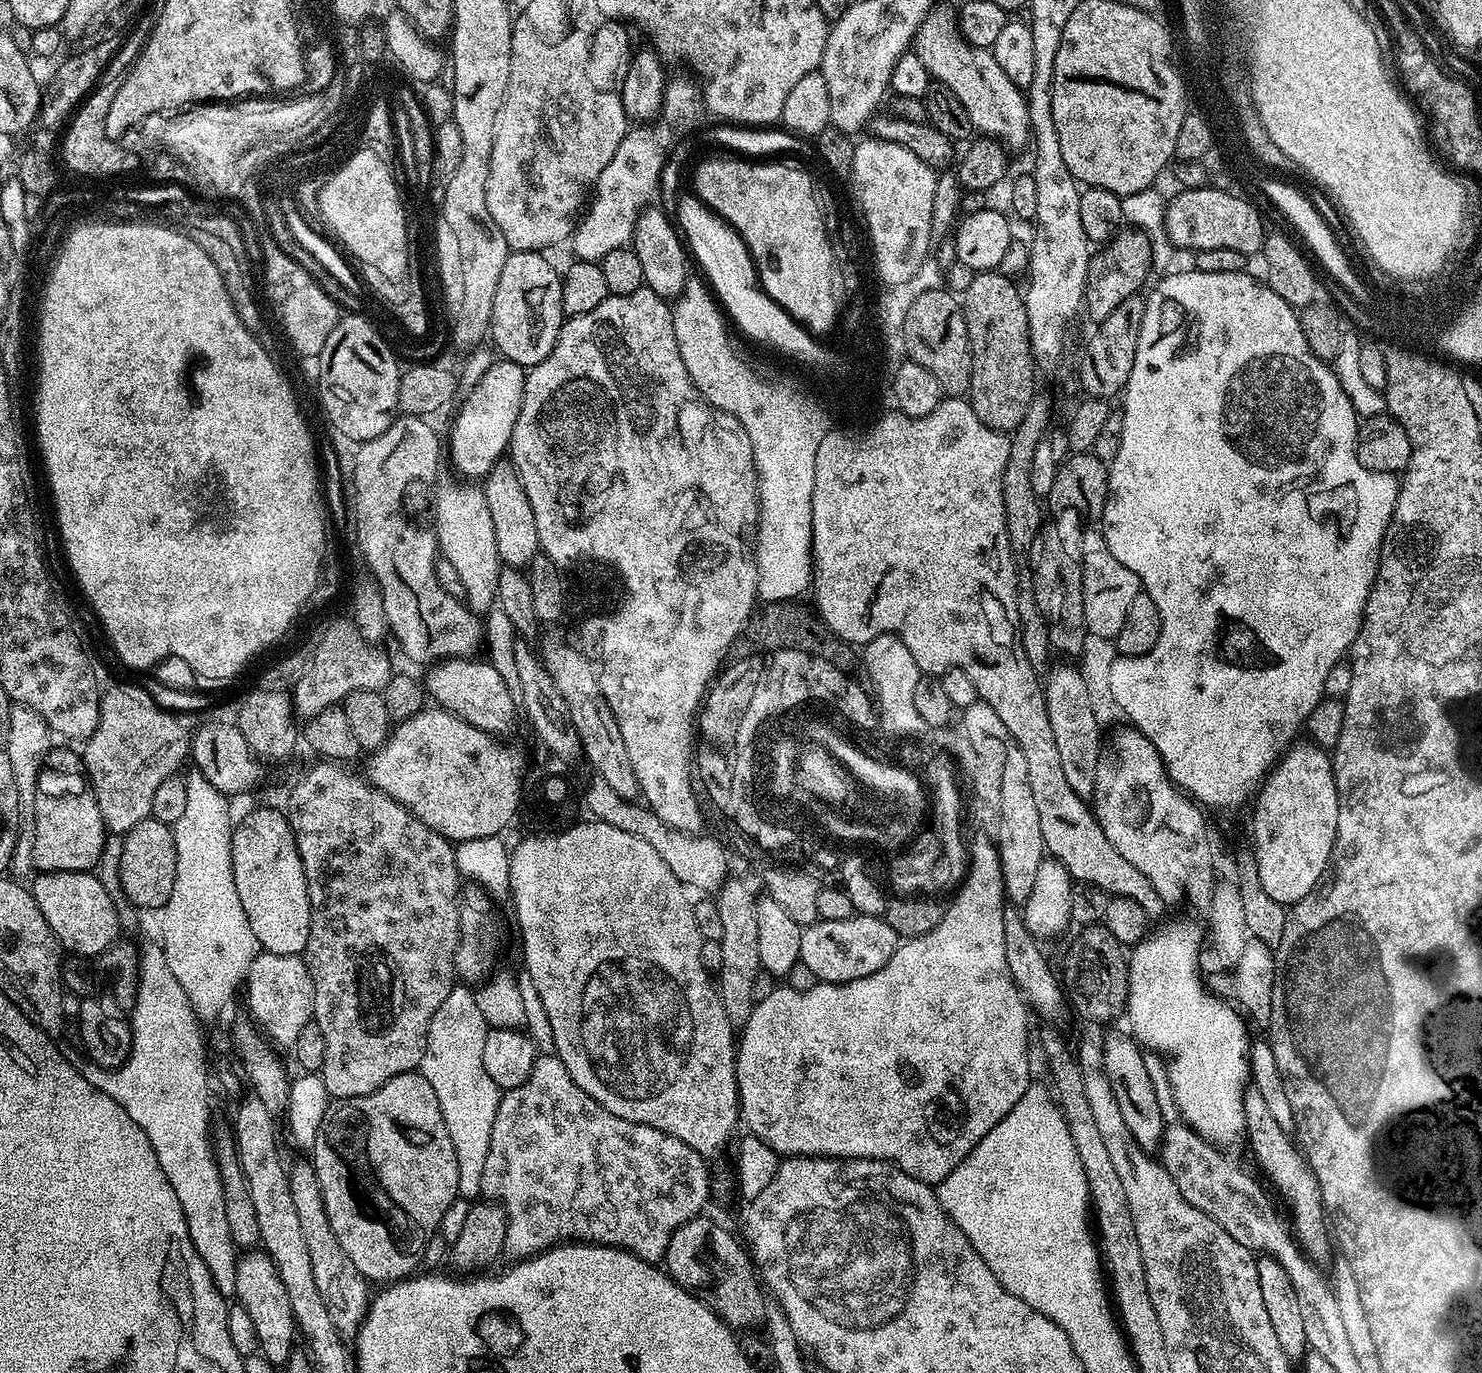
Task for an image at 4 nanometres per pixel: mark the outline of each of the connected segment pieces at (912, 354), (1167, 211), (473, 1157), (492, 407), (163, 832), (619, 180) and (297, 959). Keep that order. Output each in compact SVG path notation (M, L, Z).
M928 286L922 294L914 299L914 304L906 313L904 326L904 350L907 359L918 362L918 366L926 366L934 378L944 387L945 393L952 398L960 398L972 387L972 351L968 349L968 331L961 301L953 293L943 287Z
M1207 186L1200 189L1188 189L1177 191L1176 197L1167 201L1164 209L1164 233L1172 243L1173 249L1189 248L1192 254L1202 250L1218 250L1218 246L1226 246L1226 250L1238 250L1245 258L1252 258L1252 255L1259 253L1264 247L1264 220L1260 212L1248 200L1243 200L1235 191L1223 192L1220 188Z
M454 986L450 994L446 994L446 1002L442 1002L442 1006L434 1010L434 1018L430 1018L426 1050L419 1066L426 1082L434 1086L450 1142L454 1142L454 1158L458 1158L458 1190L464 1198L480 1196L482 1166L486 1166L486 1154L490 1154L490 1130L494 1130L494 1114L498 1114L502 1095L494 1078L486 1074L486 1066L482 1066L482 1049L486 1047L488 1030L473 989Z
M503 358L497 359L478 385L459 401L456 421L452 424L452 460L456 468L472 482L487 476L488 471L509 451L514 422L522 410L526 369Z
M154 819L143 820L124 836L120 864L120 878L125 897L137 909L163 909L165 902L174 894L174 878L176 877L176 847L174 834L169 825Z
M648 126L629 127L622 142L618 142L614 158L606 162L606 170L602 170L602 174L596 179L590 203L579 217L570 237L573 257L576 260L599 262L606 258L606 254L610 254L610 250L631 245L634 226L641 212L653 203L657 195L665 159L665 149L660 149L659 138Z
M261 951L254 958L248 971L246 992L248 988L247 1015L258 1025L261 1032L273 1045L281 1049L291 1049L296 1043L302 1026L313 1023L312 1007L314 1006L314 986L310 970L303 955L270 954Z

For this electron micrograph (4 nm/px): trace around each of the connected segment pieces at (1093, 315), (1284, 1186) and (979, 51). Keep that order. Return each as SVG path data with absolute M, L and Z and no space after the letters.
M1121 227L1120 231L1107 241L1088 263L1088 277L1082 305L1086 316L1088 312L1092 322L1110 318L1110 314L1114 314L1114 309L1122 306L1126 298L1135 296L1141 291L1140 287L1148 280L1148 271L1153 271L1153 268L1152 243L1148 241L1148 235L1139 228Z
M1249 1086L1244 1089L1246 1144L1252 1147L1257 1162L1268 1171L1269 1178L1280 1187L1281 1194L1288 1199L1288 1204L1292 1207L1293 1214L1296 1215L1297 1229L1295 1228L1295 1231L1307 1255L1313 1261L1319 1262L1318 1260L1326 1259L1328 1251L1334 1248L1333 1241L1330 1239L1330 1224L1326 1219L1324 1203L1320 1200L1320 1187L1301 1149L1297 1147L1289 1133L1289 1137L1284 1133L1279 1118L1272 1113L1272 1110L1274 1110L1273 1105L1262 1098L1256 1087Z
M943 6L928 13L922 26L916 31L914 51L922 60L931 79L954 90L958 102L966 106L970 122L977 133L993 137L1008 150L1029 147L1032 127L1028 117L1028 102L1025 93L1002 71L1002 66L987 48L976 48L960 35L958 16Z

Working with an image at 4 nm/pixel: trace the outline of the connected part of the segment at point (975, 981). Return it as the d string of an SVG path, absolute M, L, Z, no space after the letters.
M980 838L980 841L973 848L971 845L970 859L967 861L967 873L962 883L955 889L954 894L956 894L956 897L953 898L952 905L948 904L945 907L944 917L934 926L934 930L930 930L921 936L905 939L900 947L894 950L890 962L886 962L886 966L882 966L882 970L878 970L866 978L858 978L845 984L817 982L814 990L806 990L805 992L799 992L787 986L777 986L768 997L762 998L762 1002L753 1004L750 1018L742 1026L741 1032L744 1033L741 1036L739 1033L736 1049L736 1091L740 1093L740 1116L743 1123L744 1120L748 1123L747 1131L751 1135L762 1138L762 1142L766 1142L766 1146L770 1146L784 1158L789 1156L827 1156L838 1160L888 1160L906 1174L910 1174L910 1178L918 1178L924 1184L935 1186L941 1184L947 1178L950 1170L954 1170L954 1166L958 1166L958 1162L962 1162L968 1157L970 1150L974 1150L974 1146L978 1146L978 1142L982 1142L982 1138L986 1138L986 1134L990 1134L990 1130L994 1130L994 1126L998 1126L998 1122L1002 1122L1002 1118L1006 1118L1006 1114L1010 1114L1010 1110L1014 1110L1018 1098L1022 1098L1022 1094L1026 1094L1026 1090L1034 1082L1032 1064L1028 1061L1028 1016L1030 1017L1030 1009L1024 1003L1020 989L1012 981L1010 966L1006 966L1006 942L1002 938L1003 910L1006 905L1003 871L1000 869L999 851L990 839Z

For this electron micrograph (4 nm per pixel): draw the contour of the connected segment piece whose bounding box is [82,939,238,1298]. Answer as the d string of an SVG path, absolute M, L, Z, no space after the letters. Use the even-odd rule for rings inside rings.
M155 939L139 941L138 970L136 1005L130 1013L132 1049L126 1062L121 1068L99 1068L88 1062L82 1071L90 1086L114 1098L142 1126L142 1134L150 1138L150 1146L158 1154L158 1166L162 1166L166 1182L178 1194L178 1202L182 1202L182 1214L186 1214L190 1242L194 1242L198 1258L206 1262L219 1292L232 1298L236 1294L238 1249L230 1234L230 1222L226 1222L224 1180L216 1159L212 1108L208 1105L210 1060L204 1057L202 1025Z

